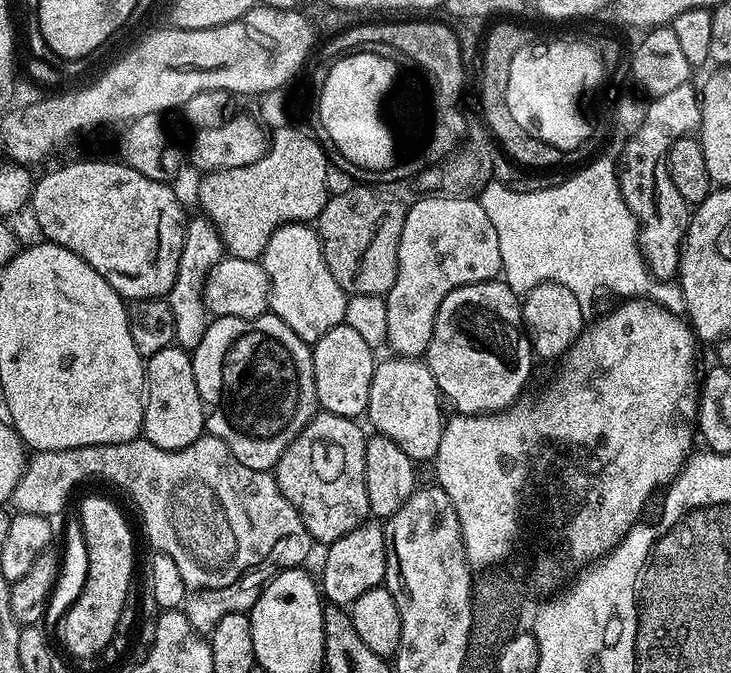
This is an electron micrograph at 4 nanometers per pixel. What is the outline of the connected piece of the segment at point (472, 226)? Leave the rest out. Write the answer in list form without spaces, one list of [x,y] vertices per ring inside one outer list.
[[[427,196],[425,200],[416,200],[407,205],[398,246],[398,274],[386,297],[387,347],[393,348],[396,351],[393,353],[400,358],[423,357],[432,337],[438,306],[442,306],[446,294],[462,286],[497,279],[502,272],[501,262],[498,230],[494,230],[494,222],[490,222],[486,210],[482,210],[479,199],[466,196]]]

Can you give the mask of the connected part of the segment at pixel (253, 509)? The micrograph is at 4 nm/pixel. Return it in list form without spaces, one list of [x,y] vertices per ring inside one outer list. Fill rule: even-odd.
[[[211,434],[200,436],[190,442],[190,446],[178,450],[162,450],[149,440],[137,438],[121,444],[53,452],[35,451],[27,459],[18,486],[12,491],[11,505],[19,513],[56,518],[56,515],[60,516],[69,507],[68,495],[75,490],[76,484],[91,476],[101,476],[128,492],[129,498],[140,511],[144,536],[153,544],[153,549],[174,558],[174,566],[178,566],[178,574],[182,574],[182,582],[189,593],[204,592],[204,604],[208,608],[201,612],[192,608],[186,612],[197,630],[211,630],[218,618],[222,618],[222,614],[248,612],[260,596],[260,589],[276,573],[286,568],[301,567],[314,547],[312,536],[306,530],[298,510],[290,506],[290,502],[276,485],[275,475],[271,471],[263,472],[242,466],[242,462],[238,462],[238,458],[230,454],[230,446]]]

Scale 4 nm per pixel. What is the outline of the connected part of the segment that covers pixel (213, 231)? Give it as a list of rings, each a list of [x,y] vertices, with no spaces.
[[[207,218],[189,219],[184,225],[184,241],[182,242],[182,258],[178,266],[176,281],[166,297],[170,310],[174,310],[175,343],[185,350],[191,350],[202,342],[202,334],[206,334],[210,323],[210,314],[204,306],[202,290],[204,280],[210,269],[226,256],[224,242],[220,231]]]

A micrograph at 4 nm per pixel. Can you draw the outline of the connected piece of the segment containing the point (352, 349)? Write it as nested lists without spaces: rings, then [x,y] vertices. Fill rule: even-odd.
[[[345,322],[334,326],[334,330],[317,340],[311,349],[317,405],[323,411],[338,414],[347,420],[363,417],[368,410],[370,382],[378,363],[377,353],[366,346],[366,338],[361,338],[358,330],[350,330]]]

